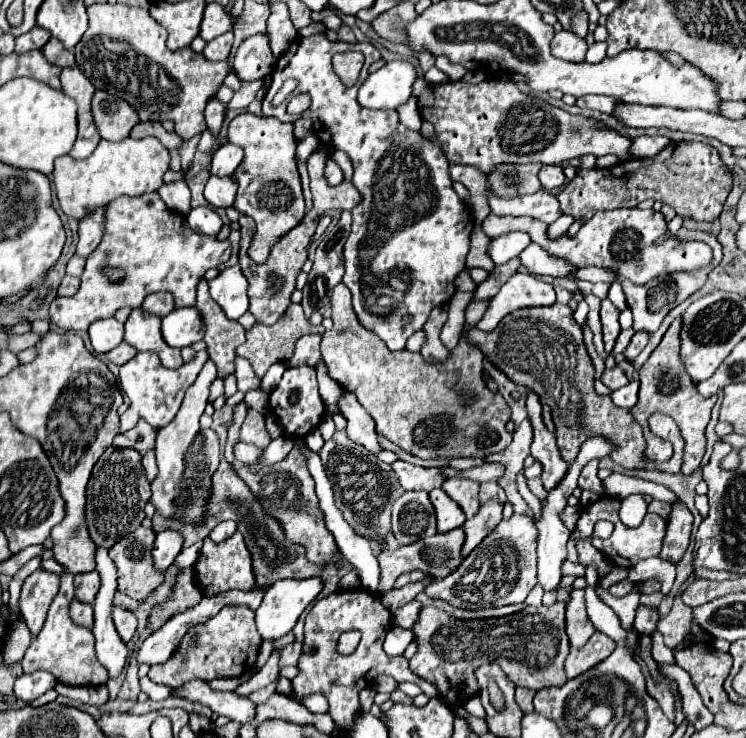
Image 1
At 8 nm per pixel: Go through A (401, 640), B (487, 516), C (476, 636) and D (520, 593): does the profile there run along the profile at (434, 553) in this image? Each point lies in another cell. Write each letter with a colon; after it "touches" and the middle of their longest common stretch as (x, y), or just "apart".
A: apart
B: touches (462, 543)
C: apart
D: touches (451, 572)

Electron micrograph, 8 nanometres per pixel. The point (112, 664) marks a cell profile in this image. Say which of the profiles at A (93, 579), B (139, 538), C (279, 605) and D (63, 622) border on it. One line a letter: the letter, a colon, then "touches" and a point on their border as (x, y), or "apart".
A: touches (100, 585)
B: touches (115, 568)
C: apart
D: touches (96, 655)

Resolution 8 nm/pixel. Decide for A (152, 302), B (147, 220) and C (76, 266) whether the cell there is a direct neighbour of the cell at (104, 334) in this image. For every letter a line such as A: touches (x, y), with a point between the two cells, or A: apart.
A: apart
B: touches (98, 319)
C: apart

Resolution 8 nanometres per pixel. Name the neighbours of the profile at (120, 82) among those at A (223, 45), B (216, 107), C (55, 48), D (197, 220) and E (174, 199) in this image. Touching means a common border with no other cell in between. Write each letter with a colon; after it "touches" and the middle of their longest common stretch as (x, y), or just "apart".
A: touches (212, 60)
B: touches (203, 112)
C: touches (75, 57)
D: apart
E: apart

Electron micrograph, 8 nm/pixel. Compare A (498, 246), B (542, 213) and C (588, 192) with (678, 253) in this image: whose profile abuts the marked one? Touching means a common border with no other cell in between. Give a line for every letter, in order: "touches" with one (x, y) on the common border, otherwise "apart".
A: touches (515, 230)
B: touches (519, 216)
C: touches (609, 209)

